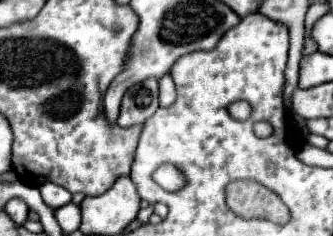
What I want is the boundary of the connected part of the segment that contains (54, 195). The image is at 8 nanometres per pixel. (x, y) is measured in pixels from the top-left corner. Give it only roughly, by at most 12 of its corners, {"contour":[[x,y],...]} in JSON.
{"contour":[[56,183],[40,187],[44,203],[52,209],[70,203],[72,193]]}

